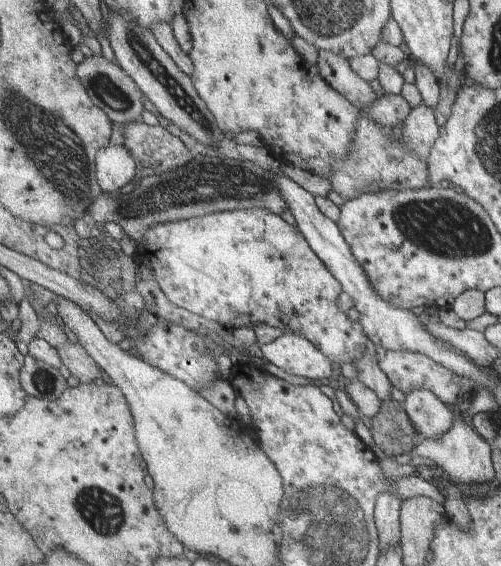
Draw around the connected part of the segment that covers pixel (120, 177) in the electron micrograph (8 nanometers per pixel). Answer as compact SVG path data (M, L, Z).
M107 145L96 155L96 179L105 192L117 192L135 178L136 161L124 147Z

